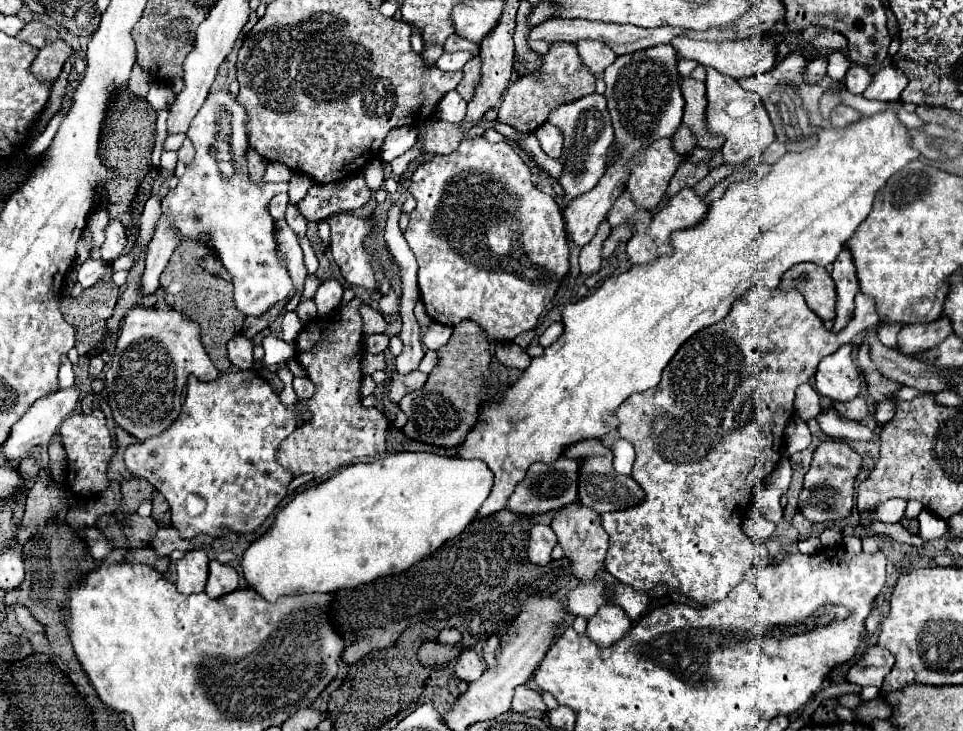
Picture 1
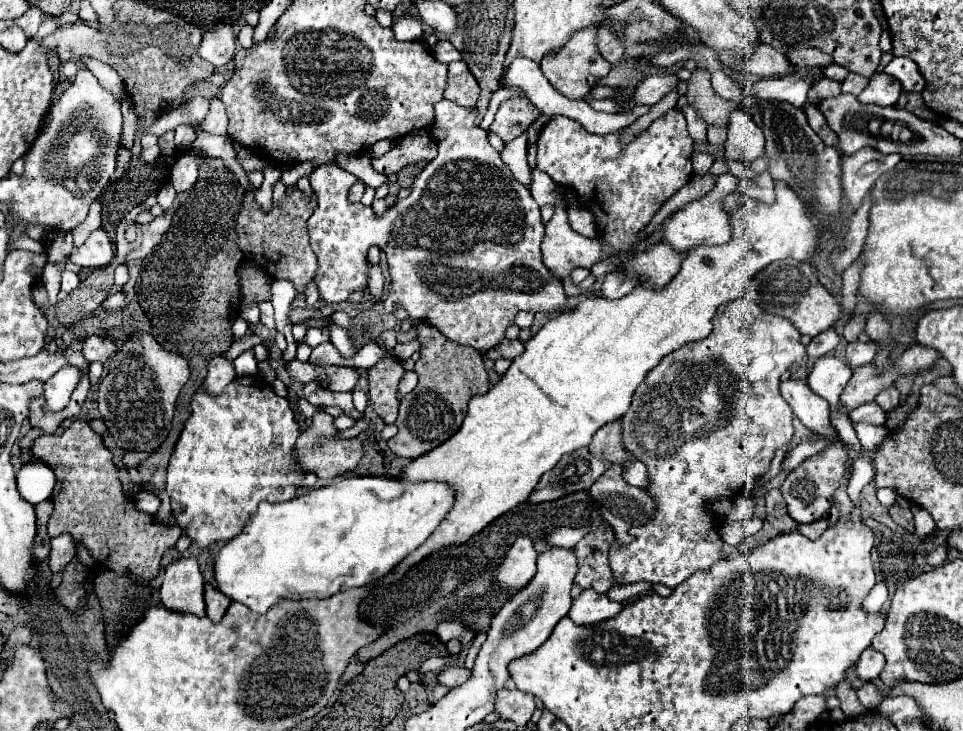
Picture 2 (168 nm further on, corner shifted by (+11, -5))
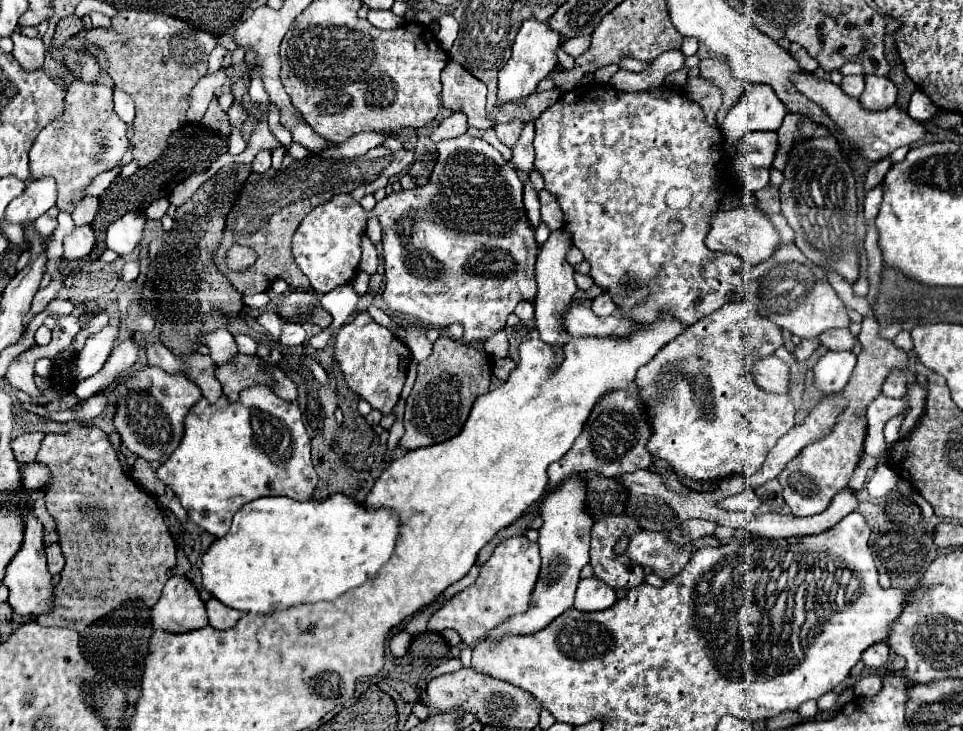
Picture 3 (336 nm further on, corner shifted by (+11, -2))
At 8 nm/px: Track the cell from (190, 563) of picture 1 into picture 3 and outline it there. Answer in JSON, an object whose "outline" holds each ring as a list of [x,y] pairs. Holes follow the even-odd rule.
{"outline":[[[172,576],[158,604],[152,608],[152,630],[188,632],[208,626],[206,608],[192,582],[184,576]]]}

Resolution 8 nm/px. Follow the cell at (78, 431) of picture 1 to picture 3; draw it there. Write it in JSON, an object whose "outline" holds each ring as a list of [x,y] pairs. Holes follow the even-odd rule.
{"outline":[[[84,426],[68,434],[46,434],[36,462],[48,466],[52,474],[46,508],[56,518],[66,558],[62,580],[54,590],[56,610],[36,622],[80,632],[126,602],[142,600],[152,608],[160,600],[168,572],[176,568],[176,546],[156,498],[126,478],[108,436]]]}

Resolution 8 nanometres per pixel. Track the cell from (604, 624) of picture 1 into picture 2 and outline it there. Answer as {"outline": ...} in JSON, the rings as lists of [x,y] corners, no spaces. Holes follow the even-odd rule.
{"outline":[[[592,589],[580,593],[580,597],[572,603],[568,617],[576,625],[596,625],[600,621],[608,621],[622,611],[622,605],[610,601],[606,595],[600,595]]]}

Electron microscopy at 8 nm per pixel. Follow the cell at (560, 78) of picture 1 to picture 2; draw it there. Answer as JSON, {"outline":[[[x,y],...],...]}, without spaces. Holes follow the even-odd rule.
{"outline":[[[512,97],[506,99],[494,117],[494,123],[490,125],[490,131],[494,131],[504,143],[516,139],[520,133],[524,133],[538,117],[540,109],[530,103],[528,97]]]}

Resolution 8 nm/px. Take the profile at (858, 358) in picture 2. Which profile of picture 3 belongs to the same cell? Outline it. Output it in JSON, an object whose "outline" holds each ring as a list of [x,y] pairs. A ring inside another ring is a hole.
{"outline":[[[842,328],[842,330],[826,330],[822,336],[818,336],[818,340],[828,350],[852,350],[856,338],[850,334],[848,328],[846,330]]]}

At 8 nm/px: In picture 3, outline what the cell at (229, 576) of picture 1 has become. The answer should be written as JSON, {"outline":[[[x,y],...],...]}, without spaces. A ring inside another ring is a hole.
{"outline":[[[212,598],[208,604],[206,604],[206,610],[208,610],[208,620],[210,620],[210,626],[214,630],[228,630],[232,628],[232,624],[240,618],[240,612],[234,610],[234,608],[228,608],[224,606],[220,600]]]}

